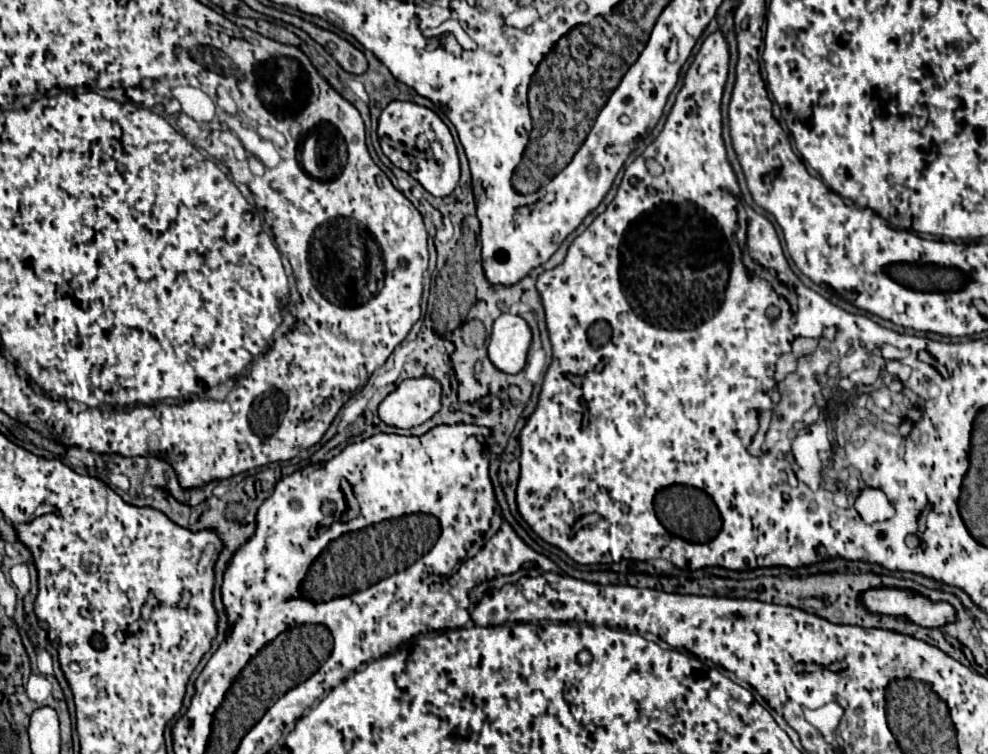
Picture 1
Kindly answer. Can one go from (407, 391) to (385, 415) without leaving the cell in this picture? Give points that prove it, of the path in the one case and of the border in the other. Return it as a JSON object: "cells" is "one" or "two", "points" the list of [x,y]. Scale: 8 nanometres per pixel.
{"cells":"one","points":[[393,401]]}

